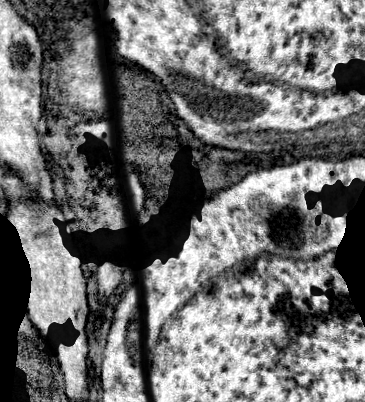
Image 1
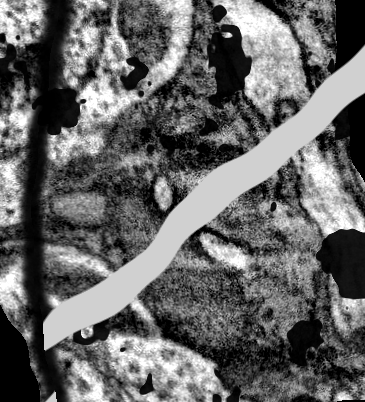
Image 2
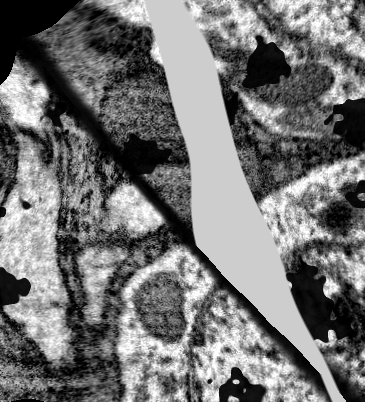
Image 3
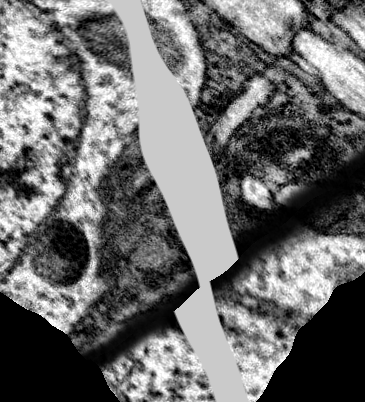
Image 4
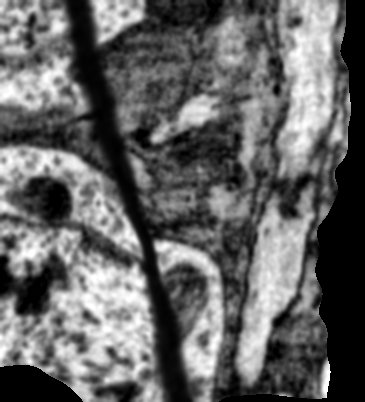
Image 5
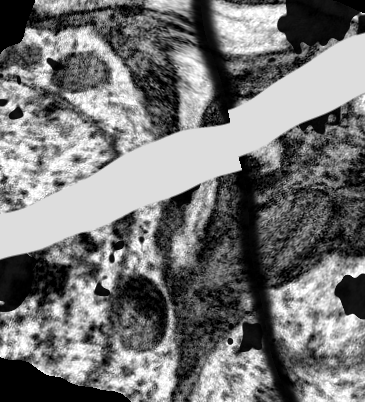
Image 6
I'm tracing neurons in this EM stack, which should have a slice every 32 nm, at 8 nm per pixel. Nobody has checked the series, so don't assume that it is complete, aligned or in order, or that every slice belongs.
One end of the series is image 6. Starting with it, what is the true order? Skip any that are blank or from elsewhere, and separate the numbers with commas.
6, 4, 2, 5, 1, 3

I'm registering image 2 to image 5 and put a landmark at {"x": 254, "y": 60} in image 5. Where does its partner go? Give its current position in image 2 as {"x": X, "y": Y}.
{"x": 303, "y": 287}

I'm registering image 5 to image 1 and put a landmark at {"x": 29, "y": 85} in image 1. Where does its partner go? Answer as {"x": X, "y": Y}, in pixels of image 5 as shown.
{"x": 289, "y": 47}

